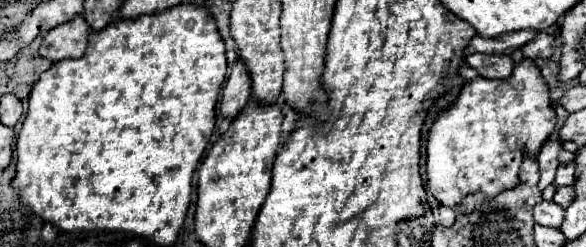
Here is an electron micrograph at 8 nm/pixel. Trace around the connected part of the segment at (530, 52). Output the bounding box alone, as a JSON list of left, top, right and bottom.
[523,32,557,60]

